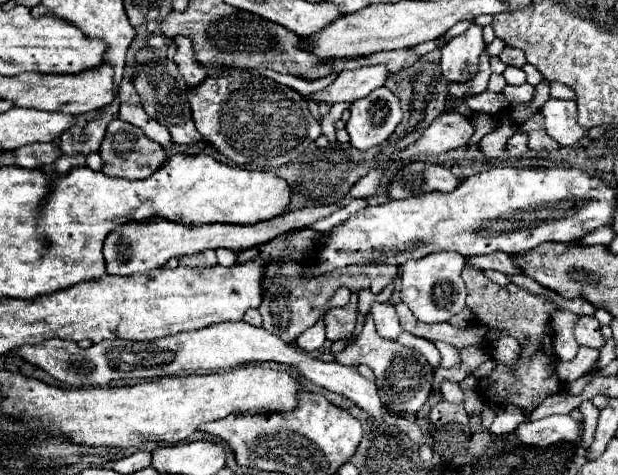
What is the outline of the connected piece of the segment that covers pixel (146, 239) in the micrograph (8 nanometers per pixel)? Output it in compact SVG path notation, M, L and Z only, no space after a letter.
M373 170L361 182L357 182L357 186L353 186L353 194L349 194L349 198L345 198L345 202L341 202L337 206L323 206L323 208L287 212L287 214L281 214L281 216L277 216L277 218L273 218L269 222L257 222L257 224L249 224L249 226L233 226L233 224L181 226L181 224L175 224L175 222L165 222L163 218L153 218L149 224L121 226L121 230L109 234L109 238L105 240L105 246L103 246L103 256L105 256L105 266L107 266L105 270L107 270L107 274L113 274L113 276L133 276L133 274L141 274L141 272L147 272L147 270L153 270L153 268L161 268L173 256L199 254L201 250L227 248L227 250L239 254L239 252L243 252L247 248L253 248L257 244L269 242L269 240L277 238L283 232L305 228L305 226L313 224L315 220L319 220L323 216L329 216L337 208L343 208L353 198L363 198L363 196L375 194L385 180L387 178L385 178L383 170Z

